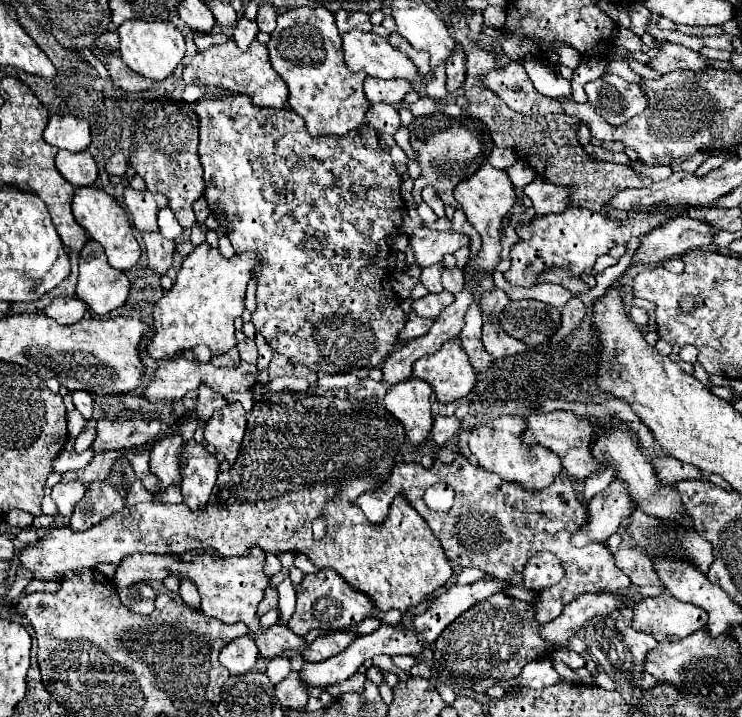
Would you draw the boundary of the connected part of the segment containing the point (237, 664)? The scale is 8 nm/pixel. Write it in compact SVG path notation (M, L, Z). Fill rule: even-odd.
M248 635L238 637L234 641L230 641L222 653L220 653L220 663L232 673L232 675L242 675L248 673L258 657L258 647L254 643L254 639Z

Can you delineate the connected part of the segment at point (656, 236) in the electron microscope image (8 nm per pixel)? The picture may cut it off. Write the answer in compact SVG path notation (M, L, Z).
M680 215L648 233L642 239L636 255L640 263L658 263L676 255L684 255L696 247L710 247L714 243L716 231L718 229L712 229L712 225L704 225L704 221Z

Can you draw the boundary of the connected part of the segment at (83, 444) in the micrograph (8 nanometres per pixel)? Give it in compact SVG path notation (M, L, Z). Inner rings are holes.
M94 429L82 431L82 433L76 437L76 441L74 441L74 451L76 451L76 453L86 451L86 449L92 445L92 441L94 441Z

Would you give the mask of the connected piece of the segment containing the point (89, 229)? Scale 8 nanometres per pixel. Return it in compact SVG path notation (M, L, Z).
M80 187L80 189L76 189L74 201L72 201L72 213L74 213L76 221L86 229L86 233L104 247L104 251L108 255L108 263L114 269L126 271L126 269L130 269L138 263L142 251L140 251L140 245L138 245L136 237L132 235L130 221L128 221L124 209L116 203L116 199L110 197L104 189L100 189L100 187Z

